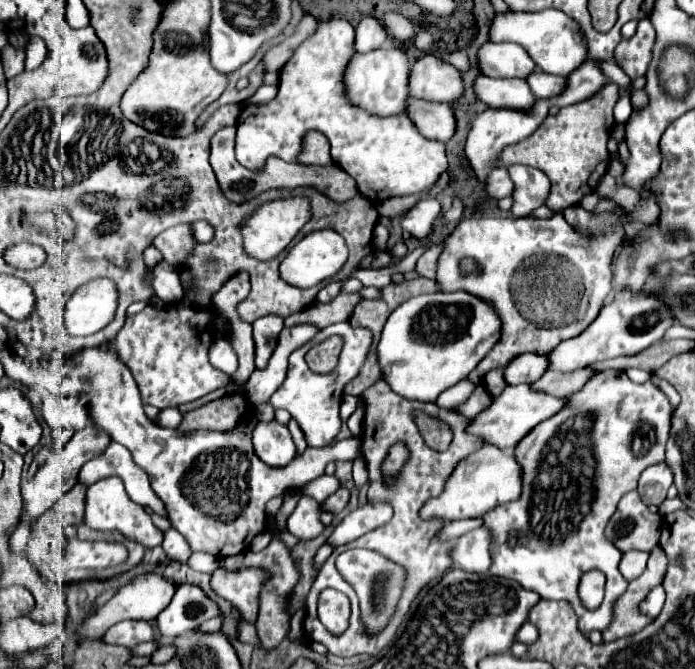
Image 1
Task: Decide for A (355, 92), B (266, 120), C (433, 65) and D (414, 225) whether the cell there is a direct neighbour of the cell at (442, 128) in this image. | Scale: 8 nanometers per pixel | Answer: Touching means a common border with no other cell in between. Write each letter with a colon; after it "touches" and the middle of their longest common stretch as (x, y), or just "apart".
A: touches (407, 105)
B: touches (420, 132)
C: touches (430, 100)
D: apart

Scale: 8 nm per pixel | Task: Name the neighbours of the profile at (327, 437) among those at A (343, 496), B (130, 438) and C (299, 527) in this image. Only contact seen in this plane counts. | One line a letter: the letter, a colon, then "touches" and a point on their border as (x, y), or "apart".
A: apart
B: touches (322, 447)
C: apart

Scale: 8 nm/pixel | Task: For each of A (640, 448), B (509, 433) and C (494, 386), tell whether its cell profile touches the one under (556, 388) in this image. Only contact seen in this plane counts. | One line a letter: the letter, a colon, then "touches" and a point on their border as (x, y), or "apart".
A: touches (583, 385)
B: touches (548, 393)
C: apart

